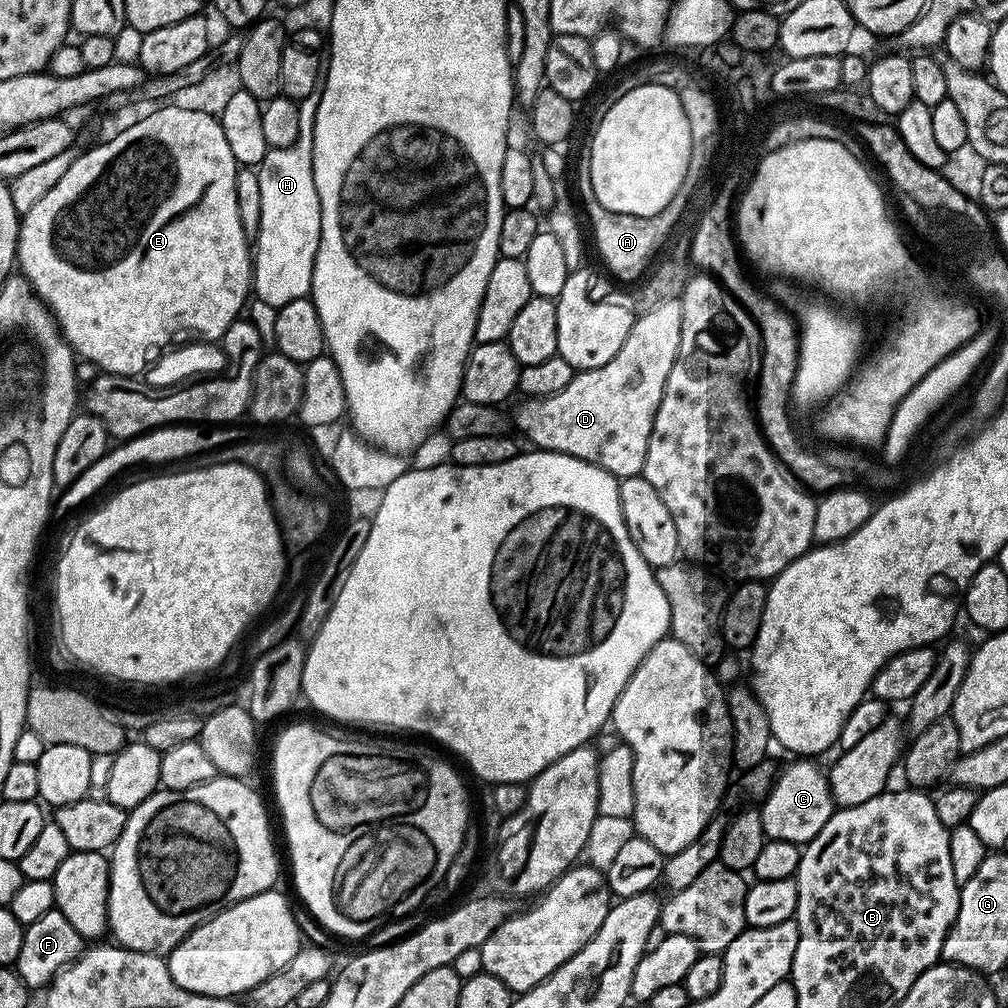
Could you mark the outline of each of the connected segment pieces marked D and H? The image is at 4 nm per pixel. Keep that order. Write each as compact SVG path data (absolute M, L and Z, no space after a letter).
M664 298L661 304L648 308L632 321L630 334L622 342L622 350L606 362L606 366L577 371L572 380L558 394L539 398L521 399L516 408L516 428L528 436L533 449L542 452L557 452L590 462L617 478L639 476L646 462L646 450L650 442L650 430L654 426L654 414L662 402L666 378L678 358L678 342L682 338L682 306L679 299Z
M319 91L311 92L304 100L299 101L300 105L300 136L290 146L282 146L281 148L268 148L265 157L262 158L258 165L258 186L262 190L262 218L260 219L260 228L254 234L254 263L252 266L252 292L265 304L269 310L275 310L286 306L286 302L294 302L295 300L305 299L311 293L312 279L314 278L314 258L318 254L318 242L322 234L322 210L318 202L318 189L314 187L314 166L312 159L314 158L314 142L312 141L312 127L314 126L314 118L318 110L318 102L320 101Z

